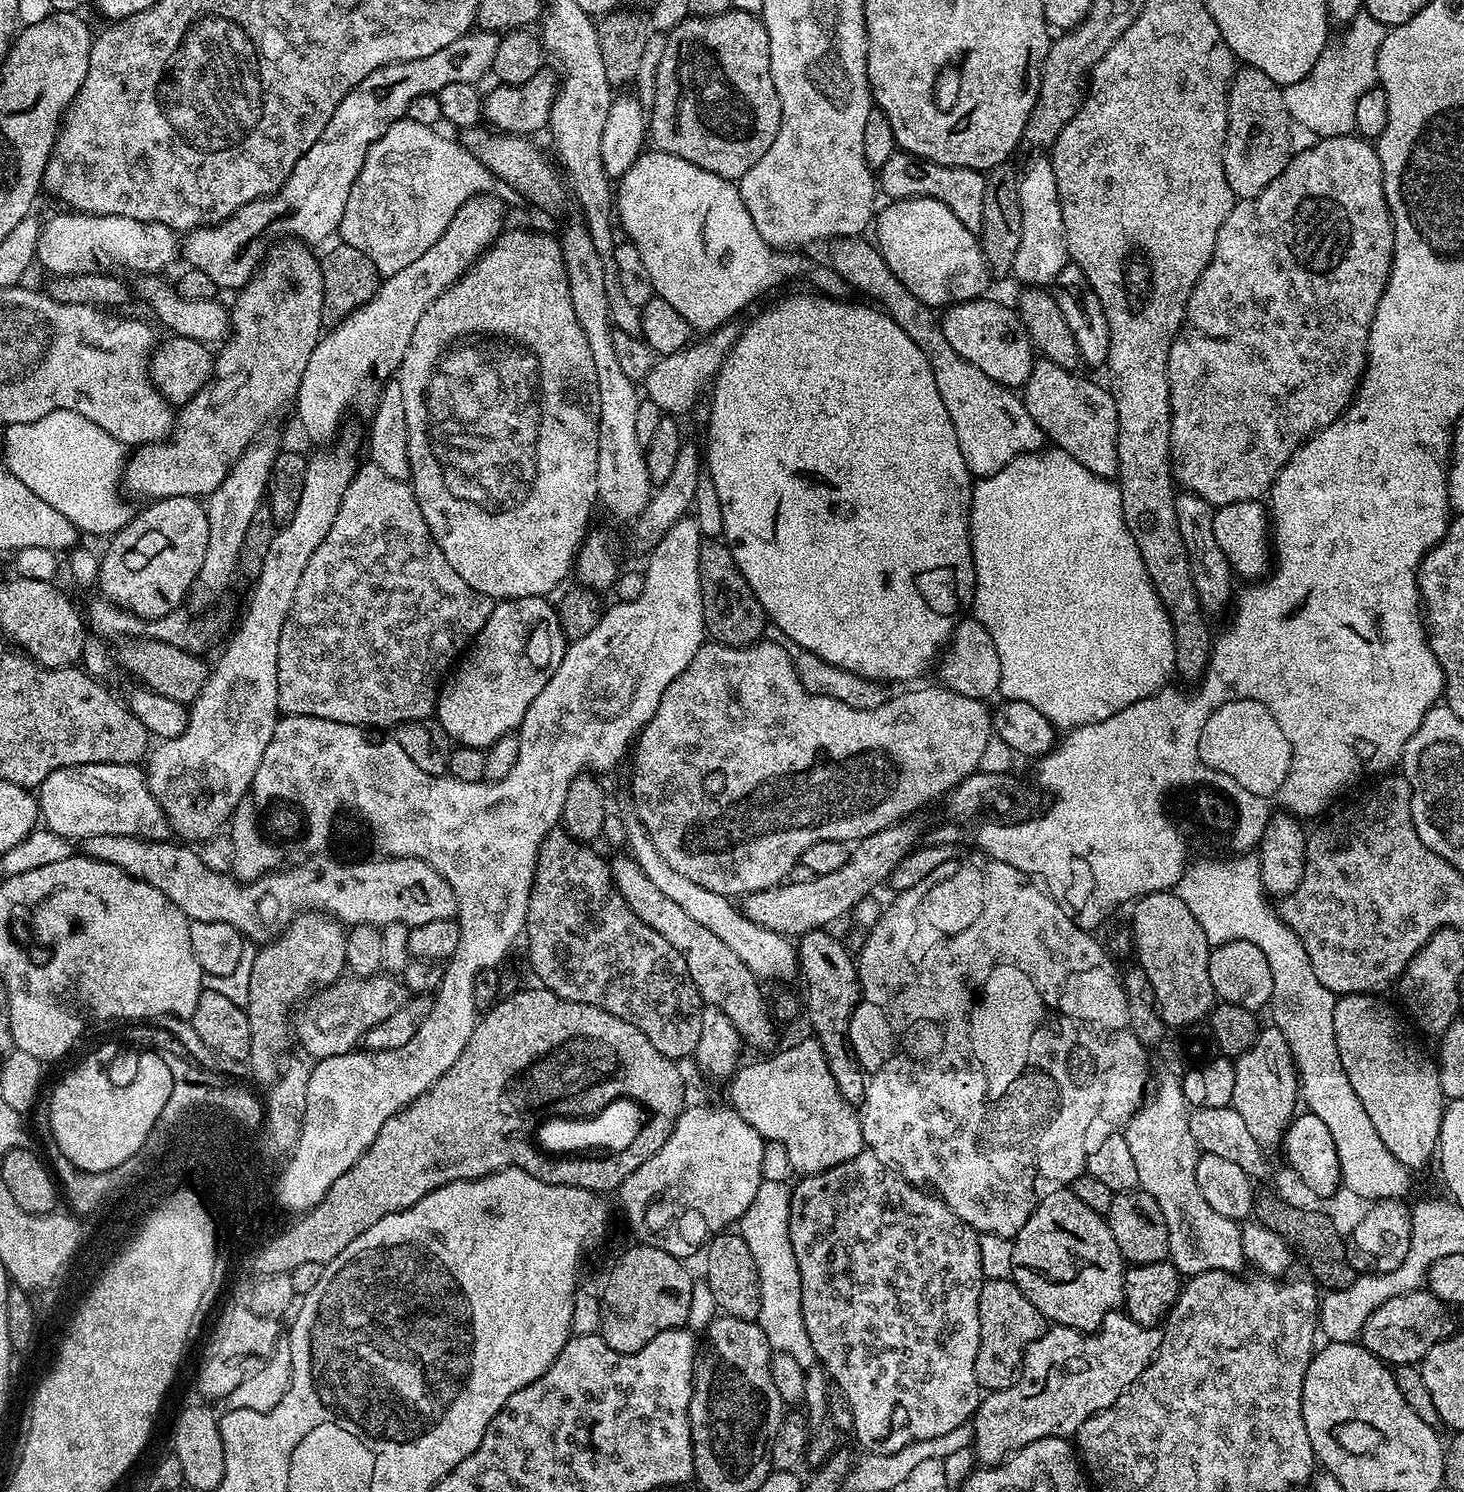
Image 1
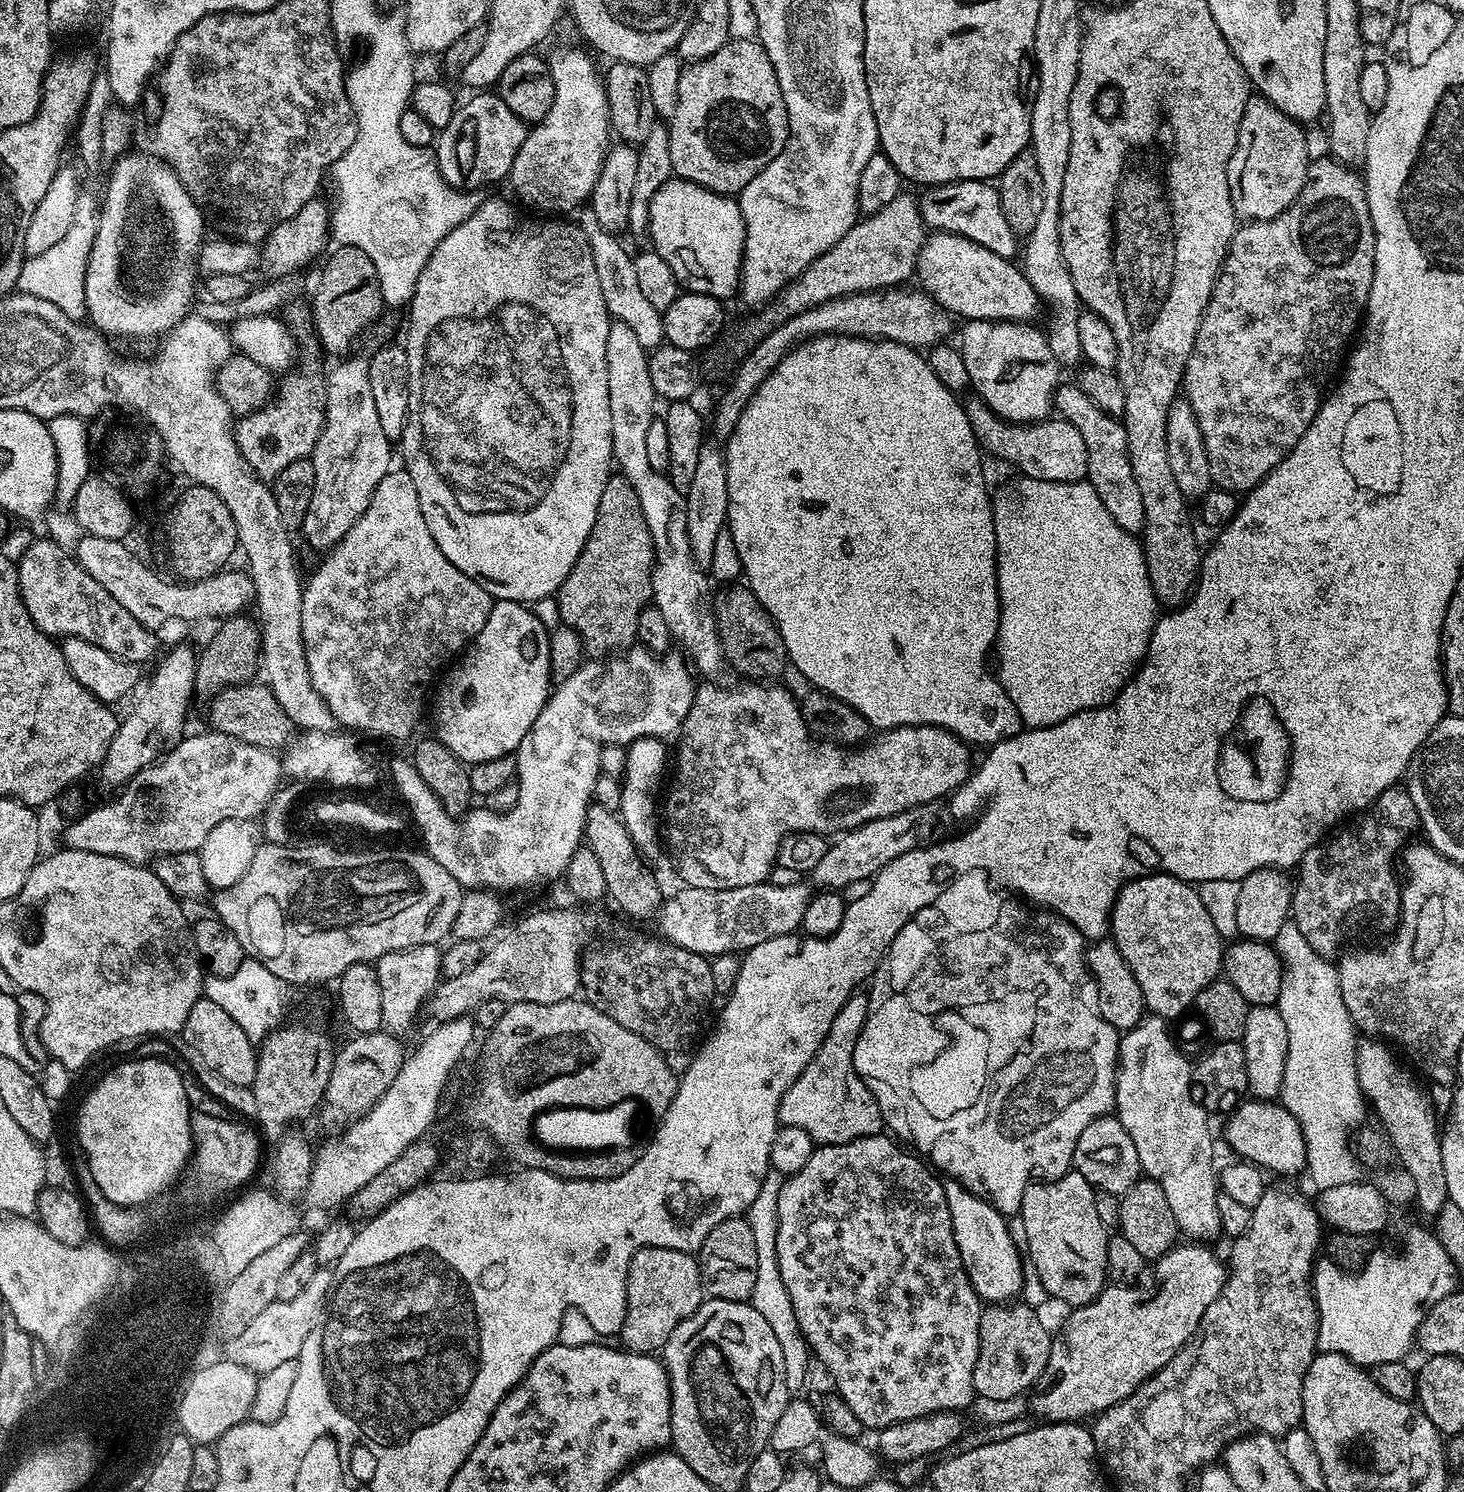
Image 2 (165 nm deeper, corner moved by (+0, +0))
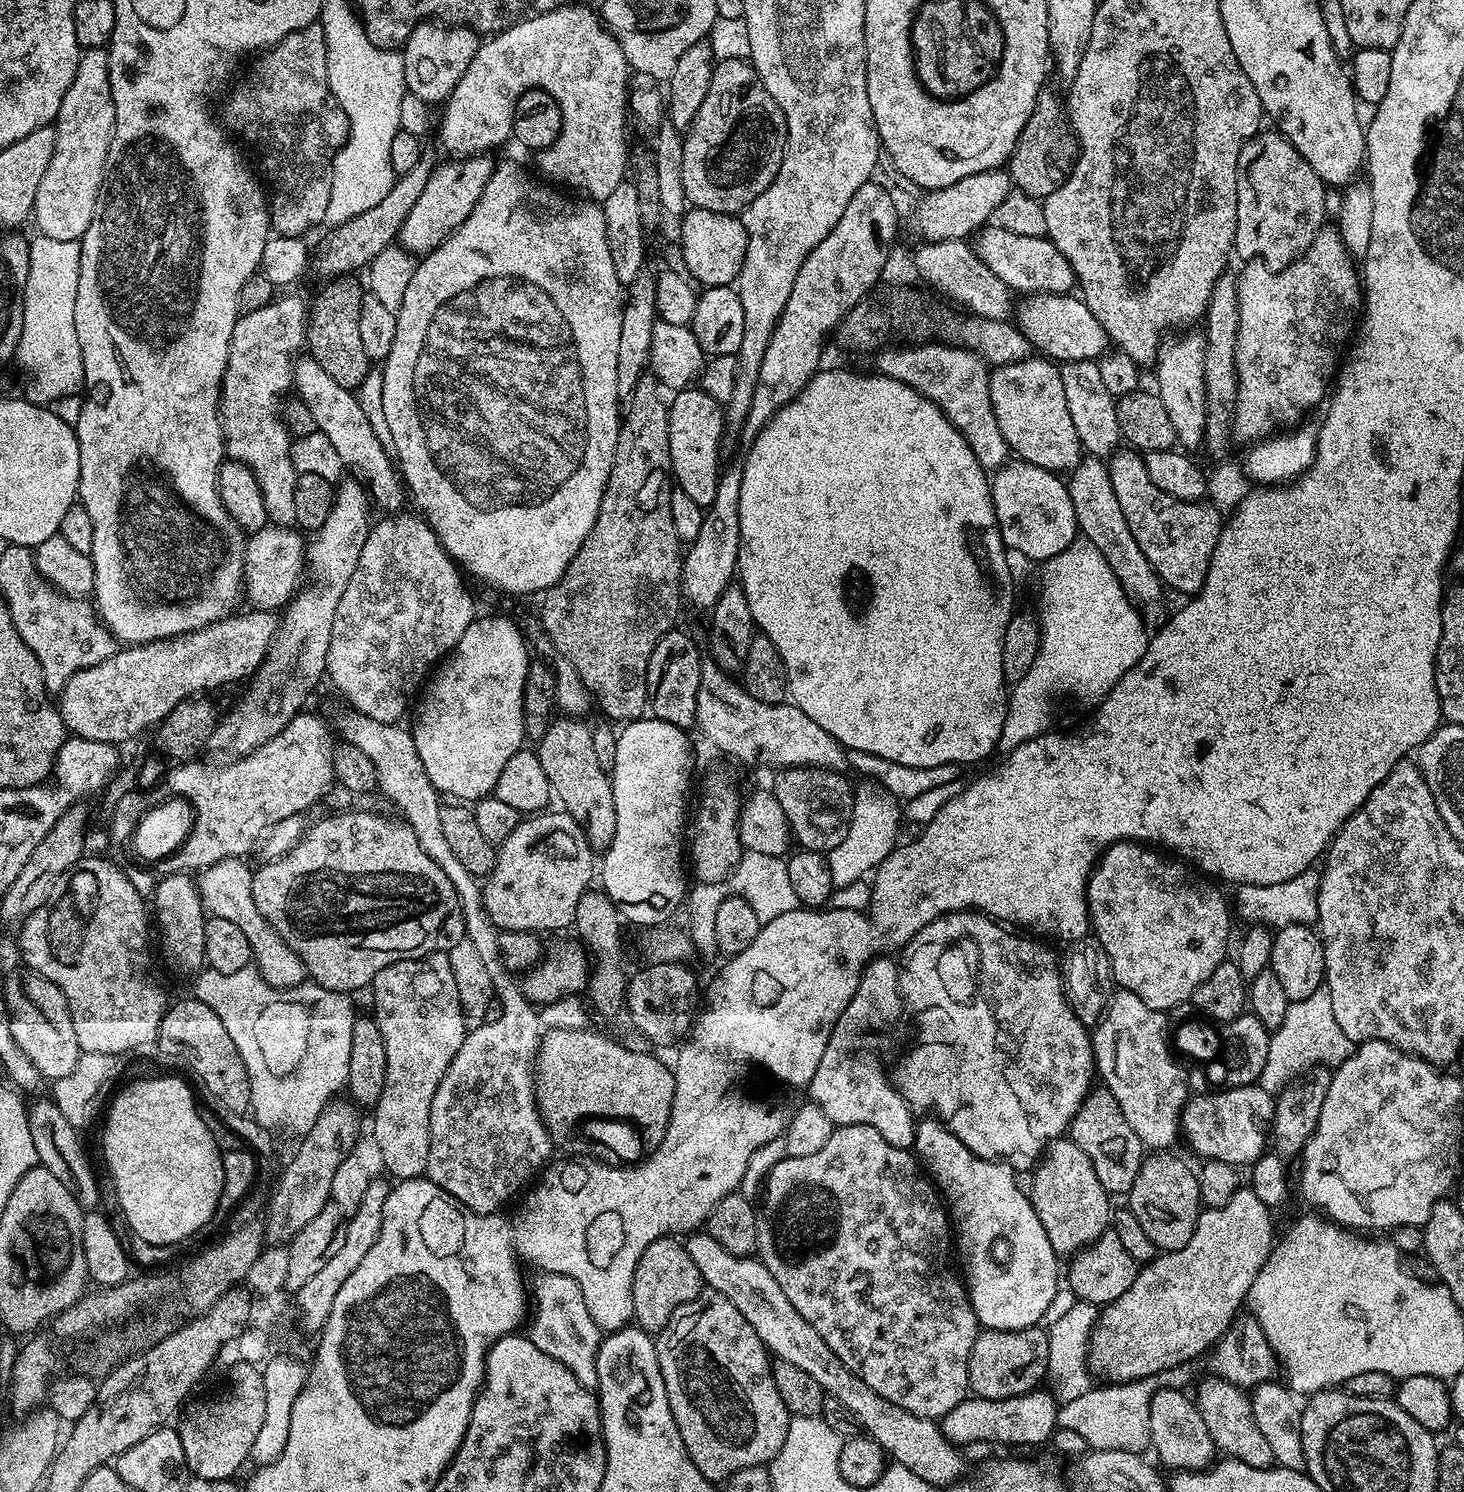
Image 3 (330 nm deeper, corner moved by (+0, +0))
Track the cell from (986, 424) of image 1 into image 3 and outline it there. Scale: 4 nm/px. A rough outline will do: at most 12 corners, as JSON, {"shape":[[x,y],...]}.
{"shape":[[1107,465],[1067,485],[1079,533],[1102,551],[1149,623],[1164,586],[1123,517]]}

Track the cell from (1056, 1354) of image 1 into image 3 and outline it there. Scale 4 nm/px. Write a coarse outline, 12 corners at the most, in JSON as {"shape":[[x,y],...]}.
{"shape":[[1251,1187],[1204,1208],[1103,1305],[1088,1366],[1122,1384],[1196,1360],[1272,1253]]}

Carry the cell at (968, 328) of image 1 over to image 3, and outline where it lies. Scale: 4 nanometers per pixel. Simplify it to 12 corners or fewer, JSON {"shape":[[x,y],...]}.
{"shape":[[1032,354],[993,367],[998,430],[1057,474],[1082,460],[1062,374]]}

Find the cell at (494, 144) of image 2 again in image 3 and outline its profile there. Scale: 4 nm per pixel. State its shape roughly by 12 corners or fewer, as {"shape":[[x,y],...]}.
{"shape":[[494,160],[436,165],[398,244],[433,252],[470,218]]}

